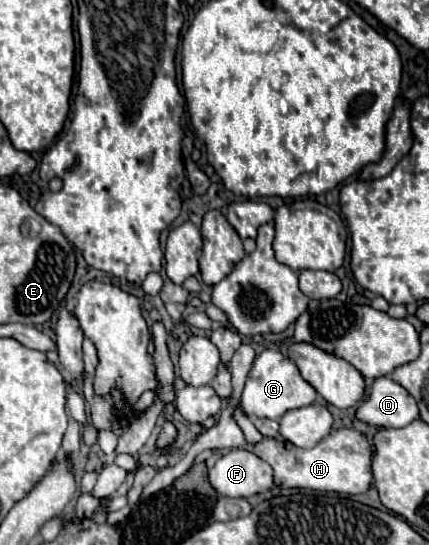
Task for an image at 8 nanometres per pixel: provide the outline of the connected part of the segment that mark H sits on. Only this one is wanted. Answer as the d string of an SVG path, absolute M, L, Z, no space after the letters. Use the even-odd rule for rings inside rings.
M340 428L324 436L314 448L300 450L288 440L264 438L258 442L252 452L266 460L274 468L274 482L282 488L308 488L322 492L340 492L340 494L362 494L372 484L372 448L370 442L356 430Z

